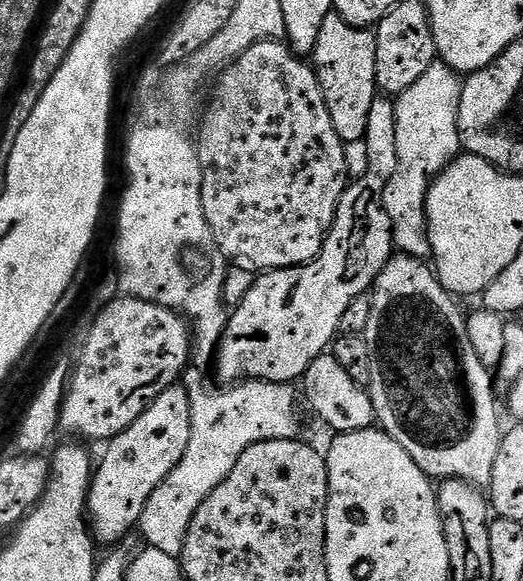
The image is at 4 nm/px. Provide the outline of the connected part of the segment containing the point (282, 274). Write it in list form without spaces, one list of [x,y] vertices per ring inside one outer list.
[[[378,95],[375,103],[371,103],[371,115],[367,115],[364,141],[367,145],[367,173],[346,188],[319,256],[314,261],[296,265],[293,269],[271,269],[262,272],[258,276],[261,278],[246,291],[245,298],[238,303],[237,310],[229,313],[225,336],[217,346],[215,354],[215,377],[218,382],[293,383],[296,382],[296,377],[297,380],[304,378],[307,367],[311,367],[314,359],[320,353],[326,352],[341,333],[341,320],[351,299],[369,293],[377,282],[379,271],[383,271],[389,258],[394,256],[392,223],[384,210],[384,188],[397,172],[396,104],[388,96]]]

